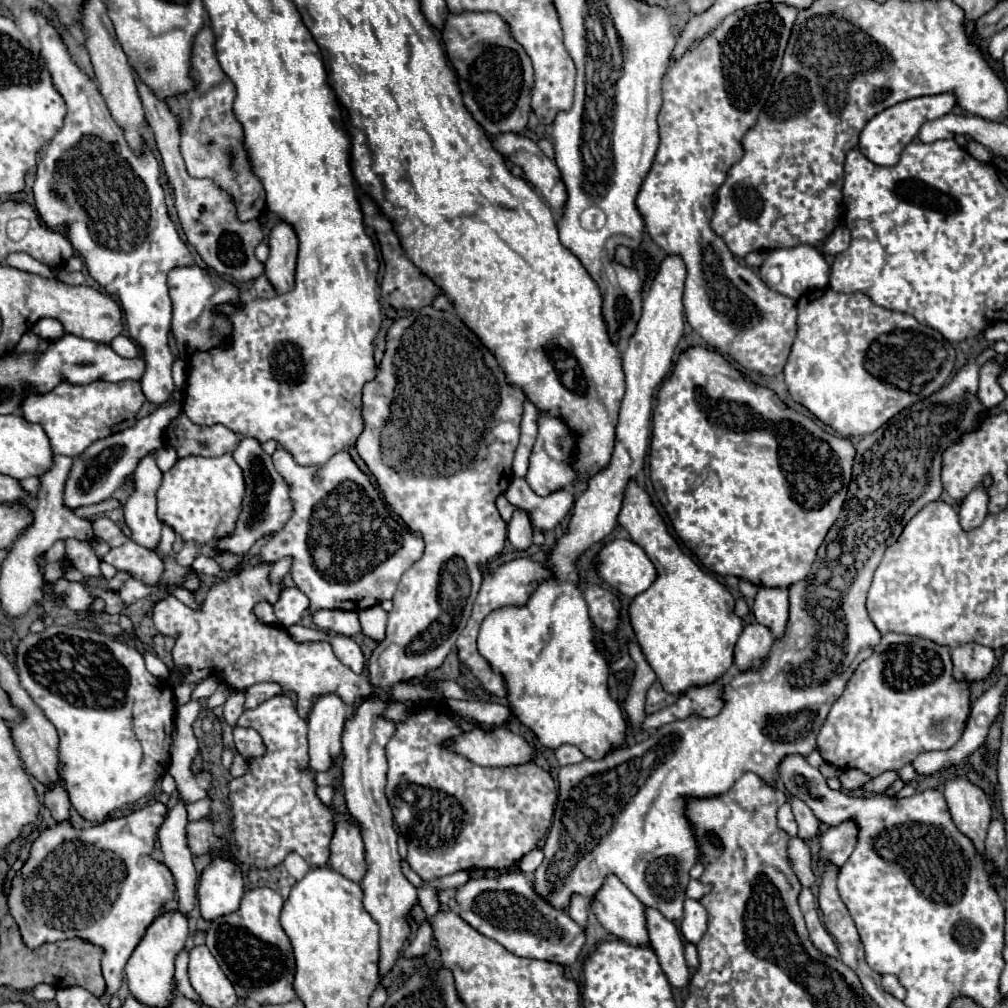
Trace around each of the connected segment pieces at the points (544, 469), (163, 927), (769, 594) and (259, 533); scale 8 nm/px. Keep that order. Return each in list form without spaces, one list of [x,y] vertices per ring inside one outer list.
[[[540,415],[538,417],[538,437],[530,455],[530,467],[526,473],[526,483],[530,485],[530,489],[538,495],[548,495],[556,489],[562,489],[566,483],[576,481],[576,473],[570,467],[570,461],[574,457],[574,437],[568,431],[568,427],[556,419],[556,417],[548,417],[548,415]]]
[[[164,911],[146,929],[144,937],[136,945],[134,953],[126,963],[126,981],[130,993],[150,1007],[166,1007],[172,999],[172,979],[174,979],[174,959],[184,947],[188,935],[188,919],[182,911]]]
[[[760,587],[752,611],[760,625],[766,625],[776,639],[782,639],[788,625],[788,589]]]
[[[242,437],[232,455],[234,455],[234,461],[244,471],[246,495],[242,499],[236,529],[216,541],[214,555],[222,555],[222,553],[242,555],[242,553],[248,553],[252,549],[252,545],[256,541],[260,541],[264,535],[268,535],[268,533],[276,535],[280,529],[284,529],[288,519],[294,515],[294,503],[290,499],[290,485],[276,471],[274,463],[272,463],[272,457],[262,449],[260,441],[256,441],[254,437]]]

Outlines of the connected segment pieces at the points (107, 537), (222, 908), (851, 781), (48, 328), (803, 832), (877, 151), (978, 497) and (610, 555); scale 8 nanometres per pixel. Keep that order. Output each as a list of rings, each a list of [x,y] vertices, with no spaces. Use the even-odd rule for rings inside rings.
[[[100,517],[100,519],[92,521],[92,527],[94,527],[94,535],[104,539],[110,547],[122,545],[126,541],[126,535],[120,531],[120,527],[114,525],[112,521],[108,521],[106,517]]]
[[[216,857],[204,867],[198,885],[198,901],[204,919],[216,919],[234,913],[244,895],[244,877],[240,865],[228,857]]]
[[[846,769],[838,779],[840,779],[840,783],[842,783],[844,789],[854,791],[854,789],[858,789],[860,785],[864,785],[864,781],[868,781],[870,777],[868,777],[866,773],[860,773],[858,769]]]
[[[44,317],[44,319],[36,321],[36,325],[32,327],[32,331],[34,331],[36,335],[44,337],[46,341],[50,341],[50,339],[56,341],[56,339],[60,339],[60,337],[64,335],[62,323],[60,323],[58,319],[52,319],[52,317]]]
[[[792,797],[790,805],[792,805],[792,811],[794,811],[796,823],[798,823],[798,837],[800,839],[808,839],[808,837],[816,835],[818,819],[814,817],[812,809],[802,799],[798,799],[798,797]]]
[[[938,93],[938,95],[926,95],[926,97],[914,97],[914,99],[908,99],[908,101],[902,101],[902,103],[896,103],[894,107],[888,107],[884,109],[882,113],[878,113],[876,117],[872,117],[862,135],[860,135],[860,151],[876,165],[882,165],[882,167],[892,167],[900,161],[900,155],[902,155],[902,149],[912,141],[916,139],[920,127],[926,123],[926,121],[932,121],[932,119],[938,119],[946,113],[950,113],[954,107],[956,107],[958,99],[956,95],[952,93]]]
[[[984,479],[984,485],[974,489],[960,507],[960,525],[964,531],[972,531],[976,527],[982,525],[984,517],[986,517],[986,507],[988,507],[988,495],[986,495],[986,487],[990,485],[990,479]]]
[[[614,539],[606,543],[594,557],[598,577],[626,597],[646,591],[656,579],[656,569],[642,547],[630,539]]]

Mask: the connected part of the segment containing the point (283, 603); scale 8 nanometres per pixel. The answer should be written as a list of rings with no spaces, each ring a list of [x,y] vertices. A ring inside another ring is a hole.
[[[284,587],[273,609],[280,622],[284,623],[284,627],[290,627],[308,609],[308,597],[296,587]]]

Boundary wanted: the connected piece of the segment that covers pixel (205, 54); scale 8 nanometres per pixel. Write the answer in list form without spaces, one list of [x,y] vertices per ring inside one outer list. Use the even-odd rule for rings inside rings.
[[[206,23],[192,43],[190,77],[194,81],[194,89],[168,97],[166,105],[180,125],[180,151],[188,173],[192,177],[212,177],[216,185],[220,185],[220,189],[232,193],[238,201],[240,221],[252,221],[266,211],[266,193],[262,183],[250,171],[248,157],[242,147],[242,127],[232,113],[236,89],[216,59],[214,43],[216,37]]]

